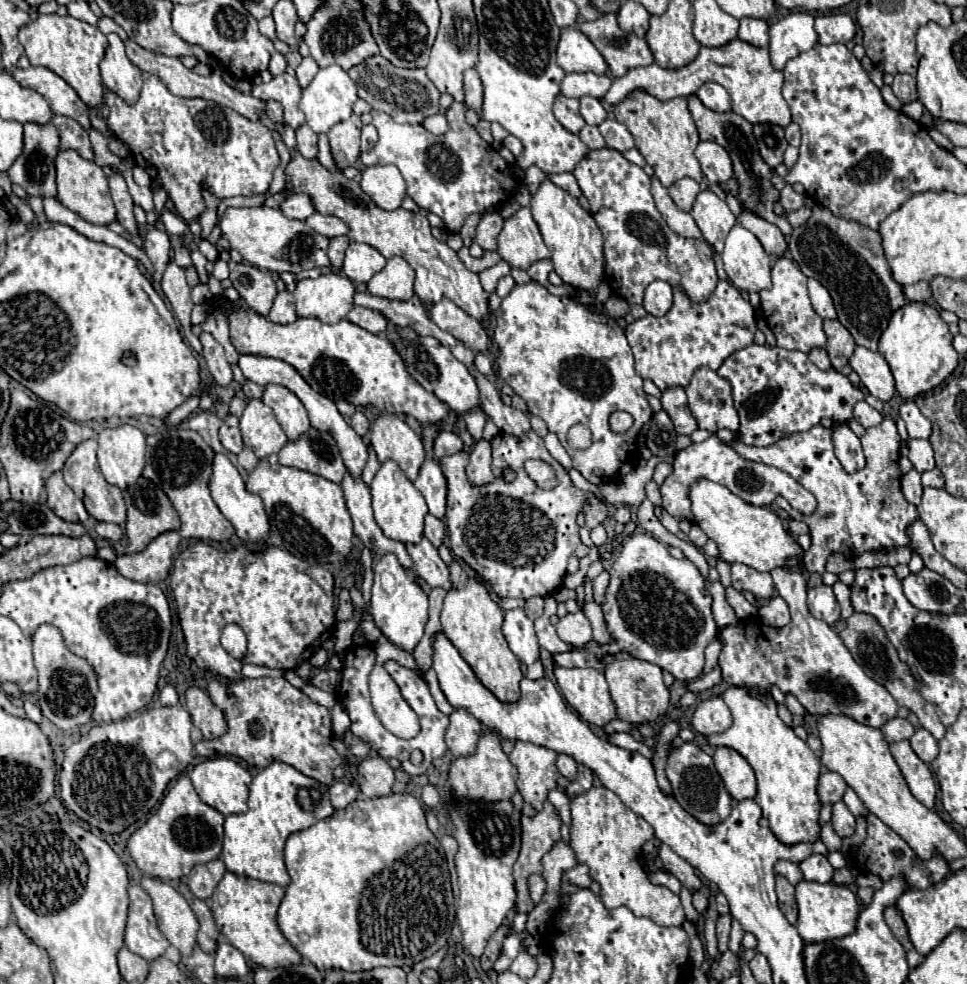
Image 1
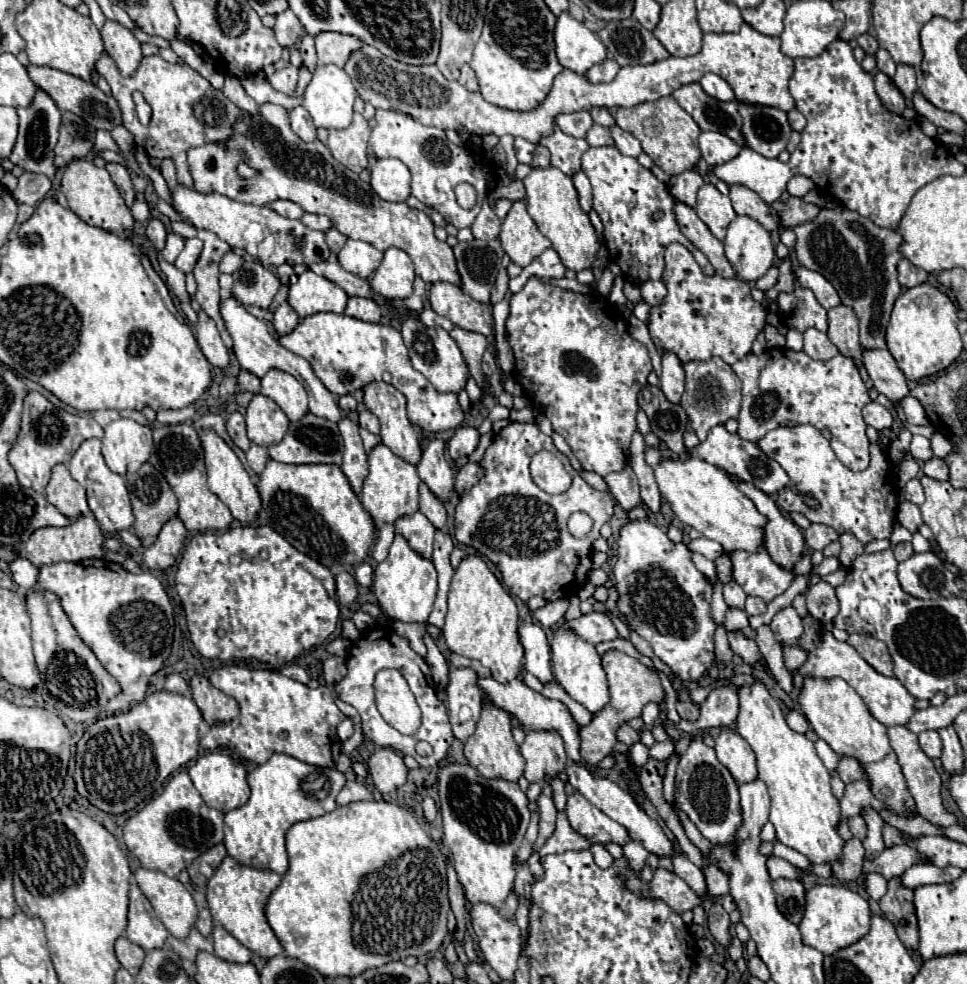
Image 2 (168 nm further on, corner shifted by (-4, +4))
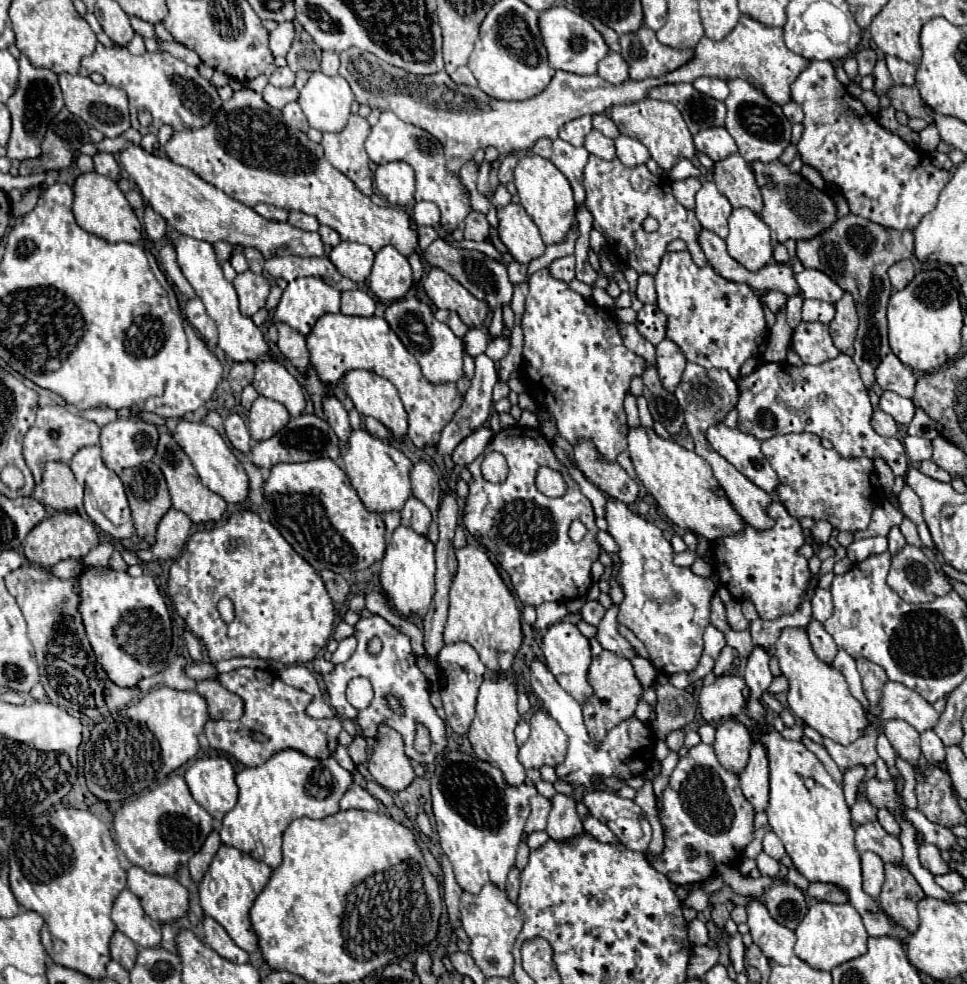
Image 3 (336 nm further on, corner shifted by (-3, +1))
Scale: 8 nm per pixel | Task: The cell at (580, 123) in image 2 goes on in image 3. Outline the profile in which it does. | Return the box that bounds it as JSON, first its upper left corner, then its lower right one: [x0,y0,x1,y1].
[560,116,592,146]

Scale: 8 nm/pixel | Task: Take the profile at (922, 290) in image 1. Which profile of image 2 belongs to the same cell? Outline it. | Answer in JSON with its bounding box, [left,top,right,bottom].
[897,259,929,287]

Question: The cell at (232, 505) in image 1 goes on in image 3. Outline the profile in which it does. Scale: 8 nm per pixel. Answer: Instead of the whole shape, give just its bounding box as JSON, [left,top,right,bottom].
[172,420,248,504]

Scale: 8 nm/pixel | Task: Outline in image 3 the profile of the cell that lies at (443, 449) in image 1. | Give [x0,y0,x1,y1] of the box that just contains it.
[452,426,492,466]

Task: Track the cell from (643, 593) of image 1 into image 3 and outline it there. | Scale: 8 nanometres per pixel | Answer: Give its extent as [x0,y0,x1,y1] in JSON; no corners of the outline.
[604,498,716,674]

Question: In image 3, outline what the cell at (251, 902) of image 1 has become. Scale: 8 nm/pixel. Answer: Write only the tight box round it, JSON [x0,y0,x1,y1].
[198,844,272,952]

